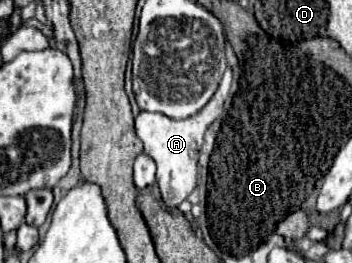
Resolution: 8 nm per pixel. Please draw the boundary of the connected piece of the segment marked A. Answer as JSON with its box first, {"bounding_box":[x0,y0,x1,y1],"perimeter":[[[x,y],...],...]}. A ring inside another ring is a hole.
{"bounding_box":[135,71,231,207],"perimeter":[[[225,71],[223,79],[219,83],[219,89],[211,97],[211,101],[193,117],[175,121],[175,119],[163,117],[163,113],[151,113],[151,111],[141,111],[135,117],[135,129],[137,129],[139,139],[145,145],[145,153],[151,155],[155,159],[155,163],[157,163],[157,183],[159,183],[159,189],[161,189],[163,203],[167,207],[177,207],[195,189],[195,183],[197,183],[197,159],[199,159],[199,149],[203,145],[203,135],[205,135],[207,127],[221,113],[223,101],[225,101],[225,97],[229,93],[229,85],[231,85],[231,71]]]}

